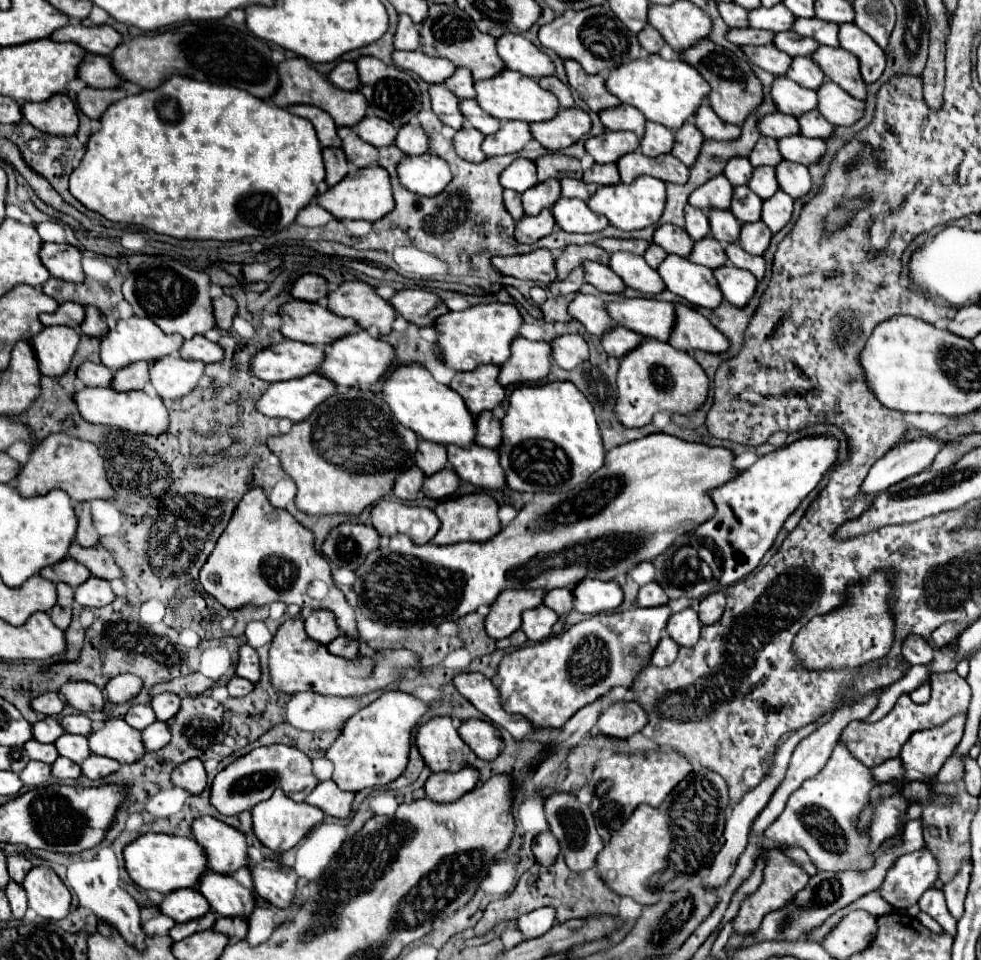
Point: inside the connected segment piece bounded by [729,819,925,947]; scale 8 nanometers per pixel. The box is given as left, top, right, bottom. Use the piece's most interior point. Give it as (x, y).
(826, 893)

